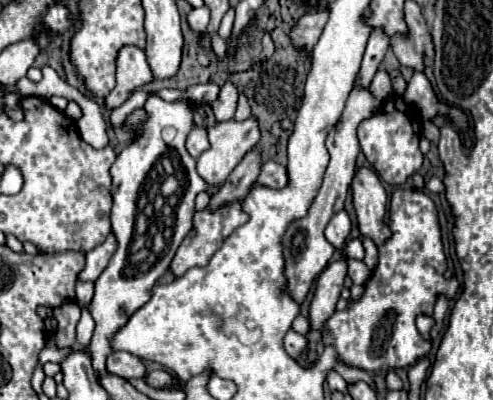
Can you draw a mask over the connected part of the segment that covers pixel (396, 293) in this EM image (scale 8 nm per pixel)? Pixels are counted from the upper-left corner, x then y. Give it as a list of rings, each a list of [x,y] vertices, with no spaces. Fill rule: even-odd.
[[[397,188],[391,196],[389,204],[389,220],[387,226],[391,228],[391,238],[385,240],[379,248],[379,262],[375,270],[371,272],[371,278],[363,286],[363,294],[359,300],[351,302],[347,310],[335,312],[321,334],[323,346],[335,346],[337,358],[347,364],[361,368],[371,374],[379,374],[383,368],[409,368],[417,364],[421,358],[425,358],[431,350],[431,344],[425,342],[415,326],[415,318],[421,314],[433,316],[433,306],[439,296],[445,296],[447,300],[453,300],[459,290],[459,280],[455,276],[445,278],[447,272],[447,258],[441,244],[441,226],[439,226],[439,214],[435,208],[435,202],[423,192],[423,190],[403,190]]]

